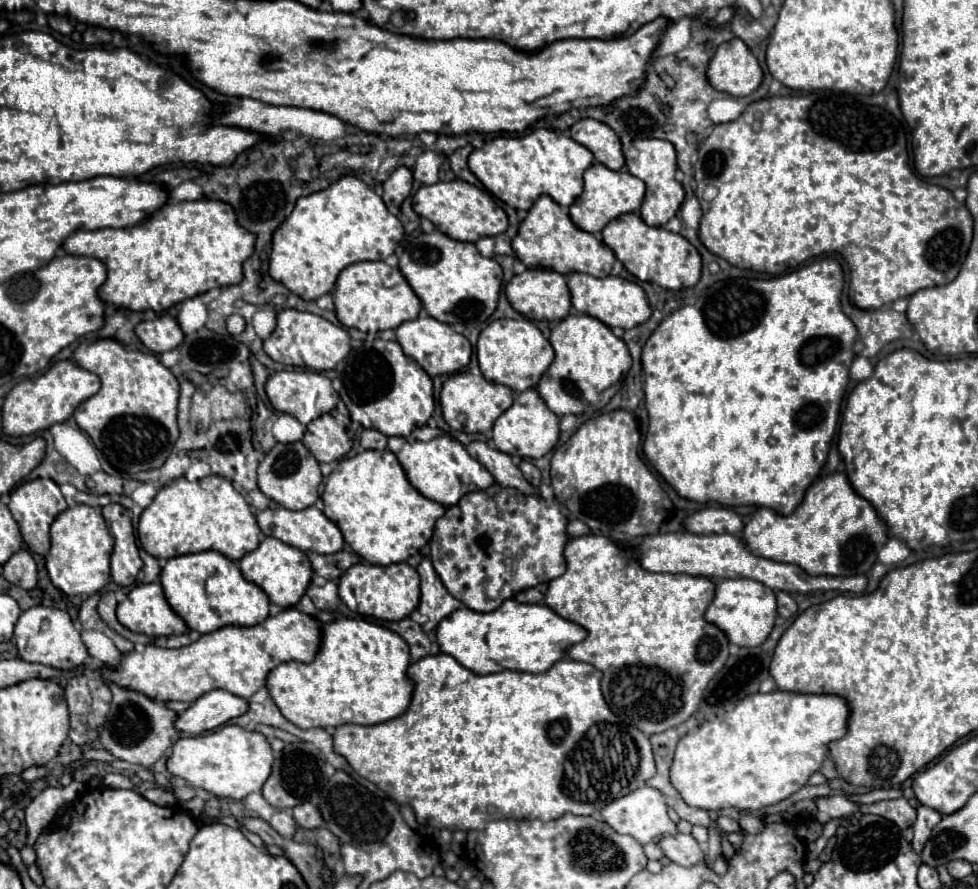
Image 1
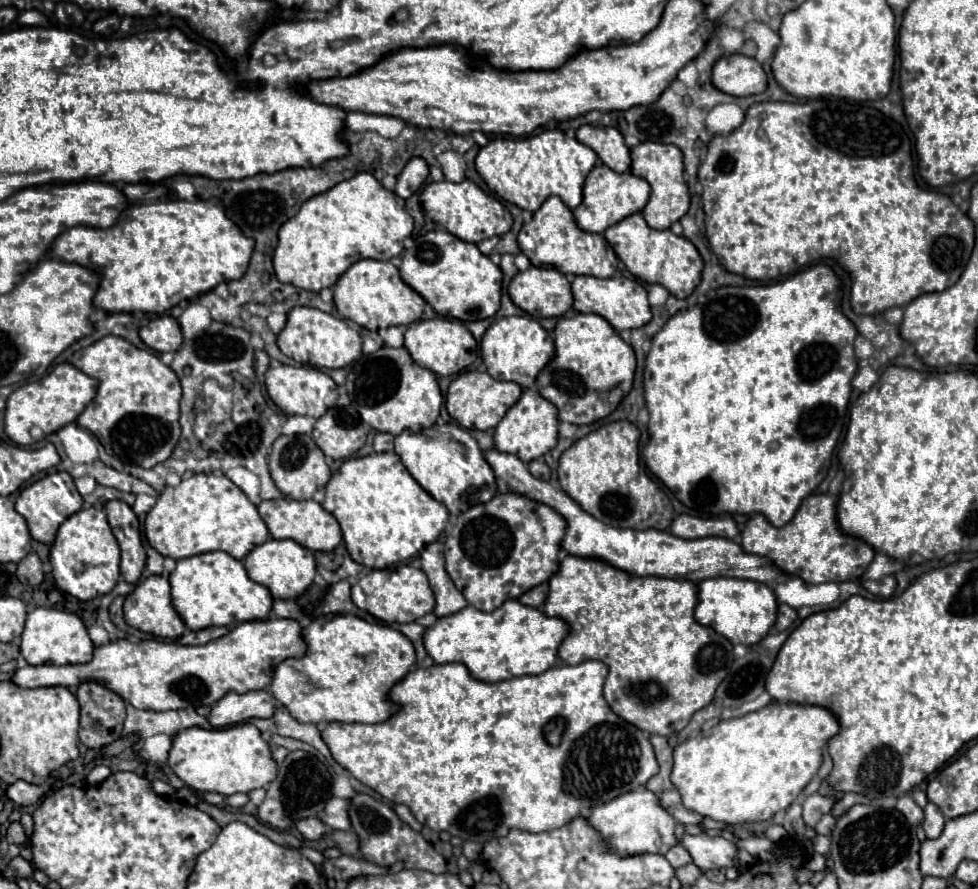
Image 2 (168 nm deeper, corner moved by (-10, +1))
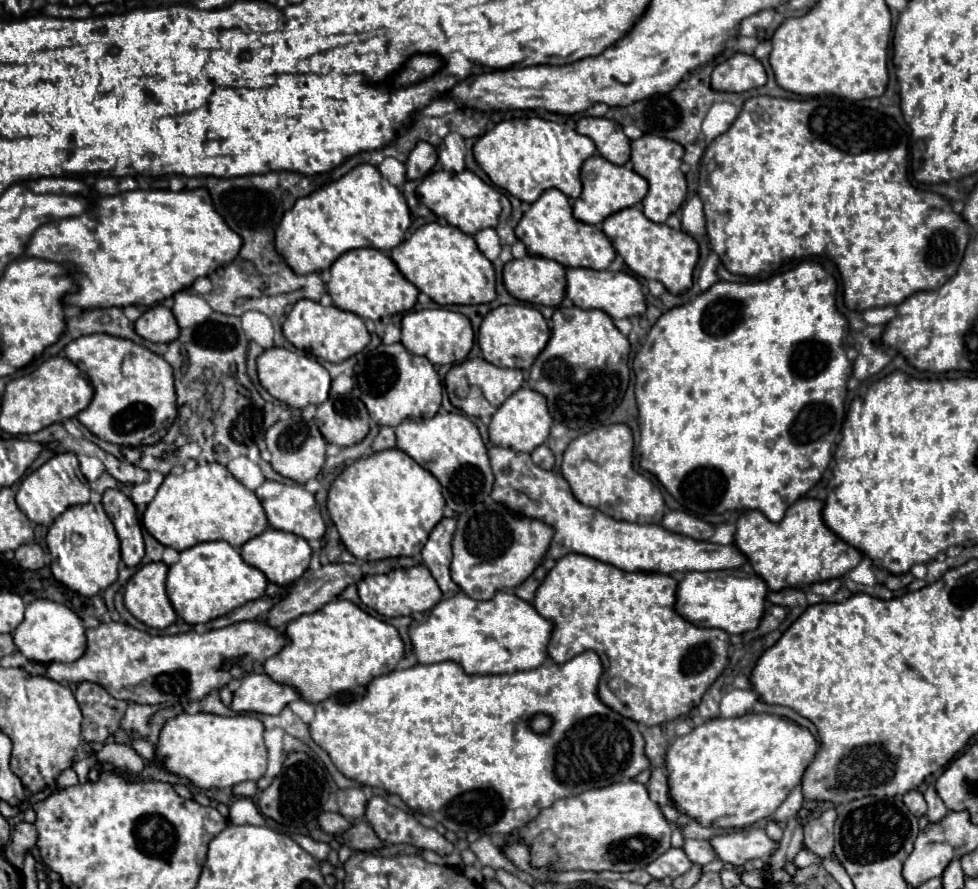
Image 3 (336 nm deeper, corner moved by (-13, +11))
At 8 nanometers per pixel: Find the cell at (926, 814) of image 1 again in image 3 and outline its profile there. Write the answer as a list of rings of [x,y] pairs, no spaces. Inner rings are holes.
[[[930,784],[928,786],[928,790],[924,792],[924,798],[926,798],[926,802],[928,802],[928,820],[930,822],[938,822],[938,820],[942,820],[944,816],[946,816],[946,812],[948,812],[948,808],[944,806],[944,802],[940,800],[940,796],[936,794],[936,790],[934,790],[934,786]]]

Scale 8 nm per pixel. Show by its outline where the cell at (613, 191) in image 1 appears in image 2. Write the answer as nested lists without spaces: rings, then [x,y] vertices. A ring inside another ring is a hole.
[[[599,164],[589,172],[585,186],[583,186],[583,202],[573,210],[573,216],[577,220],[577,226],[581,226],[581,230],[601,234],[609,226],[617,224],[619,220],[635,212],[641,212],[649,200],[649,194],[651,194],[651,186],[643,178],[631,172],[619,174],[605,164]]]

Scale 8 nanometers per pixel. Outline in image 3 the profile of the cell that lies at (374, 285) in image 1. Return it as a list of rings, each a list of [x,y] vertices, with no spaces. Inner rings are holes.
[[[358,248],[344,252],[330,266],[330,282],[326,284],[326,290],[336,308],[354,312],[360,318],[370,320],[408,312],[414,308],[418,298],[418,288],[400,274],[396,264],[392,264],[392,258],[388,258],[376,248]]]

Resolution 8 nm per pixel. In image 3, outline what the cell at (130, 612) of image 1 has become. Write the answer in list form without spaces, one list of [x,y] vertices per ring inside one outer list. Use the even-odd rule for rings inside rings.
[[[150,562],[140,566],[124,586],[124,606],[150,628],[166,628],[176,620],[166,594],[166,574],[164,562]]]

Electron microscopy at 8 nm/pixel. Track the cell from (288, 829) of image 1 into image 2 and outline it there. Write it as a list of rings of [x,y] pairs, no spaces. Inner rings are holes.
[[[301,818],[295,822],[295,826],[305,840],[319,840],[327,830],[327,826],[319,818]]]

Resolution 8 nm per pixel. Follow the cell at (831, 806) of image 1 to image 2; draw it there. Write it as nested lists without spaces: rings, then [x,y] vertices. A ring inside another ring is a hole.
[[[811,794],[803,800],[803,820],[807,826],[815,826],[817,818],[821,818],[821,814],[827,814],[833,810],[833,806],[837,804],[835,796],[823,796],[823,794]]]

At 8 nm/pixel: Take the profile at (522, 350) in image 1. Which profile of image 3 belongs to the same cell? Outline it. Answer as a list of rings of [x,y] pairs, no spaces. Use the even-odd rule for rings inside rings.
[[[514,304],[514,306],[498,306],[486,314],[478,330],[478,344],[482,348],[482,356],[486,362],[500,366],[500,368],[520,368],[528,370],[536,356],[542,352],[544,344],[548,342],[550,328],[544,316],[528,304]]]

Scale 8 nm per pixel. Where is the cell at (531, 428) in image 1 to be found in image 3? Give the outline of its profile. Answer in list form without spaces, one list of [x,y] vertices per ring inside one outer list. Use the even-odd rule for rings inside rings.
[[[522,386],[496,410],[488,426],[488,434],[494,446],[512,448],[518,452],[532,452],[536,446],[544,444],[544,440],[550,434],[550,428],[552,428],[552,418],[548,416],[548,406],[544,396],[540,396],[540,392],[532,392],[528,386]]]

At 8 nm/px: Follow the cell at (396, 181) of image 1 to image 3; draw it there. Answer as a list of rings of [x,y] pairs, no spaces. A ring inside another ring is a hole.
[[[418,142],[416,148],[410,152],[406,168],[408,168],[408,180],[418,180],[424,178],[434,164],[438,162],[438,152],[432,144],[428,142]]]

